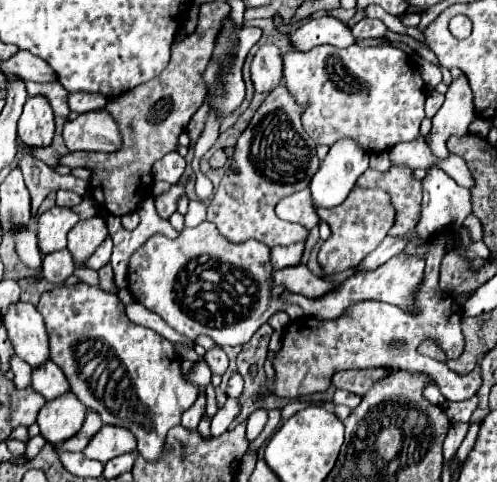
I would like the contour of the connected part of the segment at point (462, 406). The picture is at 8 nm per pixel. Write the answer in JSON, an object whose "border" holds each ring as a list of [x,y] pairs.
{"border":[[[471,397],[471,399],[461,401],[461,403],[449,403],[449,401],[447,401],[443,407],[445,407],[445,413],[449,415],[449,420],[452,423],[469,423],[475,405],[477,405],[477,397]]]}

